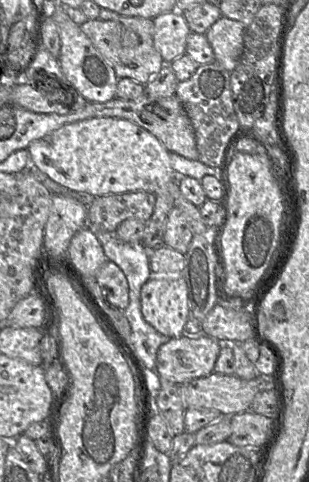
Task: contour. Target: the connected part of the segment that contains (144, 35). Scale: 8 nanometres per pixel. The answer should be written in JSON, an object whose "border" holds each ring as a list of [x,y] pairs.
{"border":[[[120,16],[117,20],[87,20],[79,25],[93,46],[113,68],[116,77],[130,78],[145,85],[163,66],[153,44],[152,19]]]}

